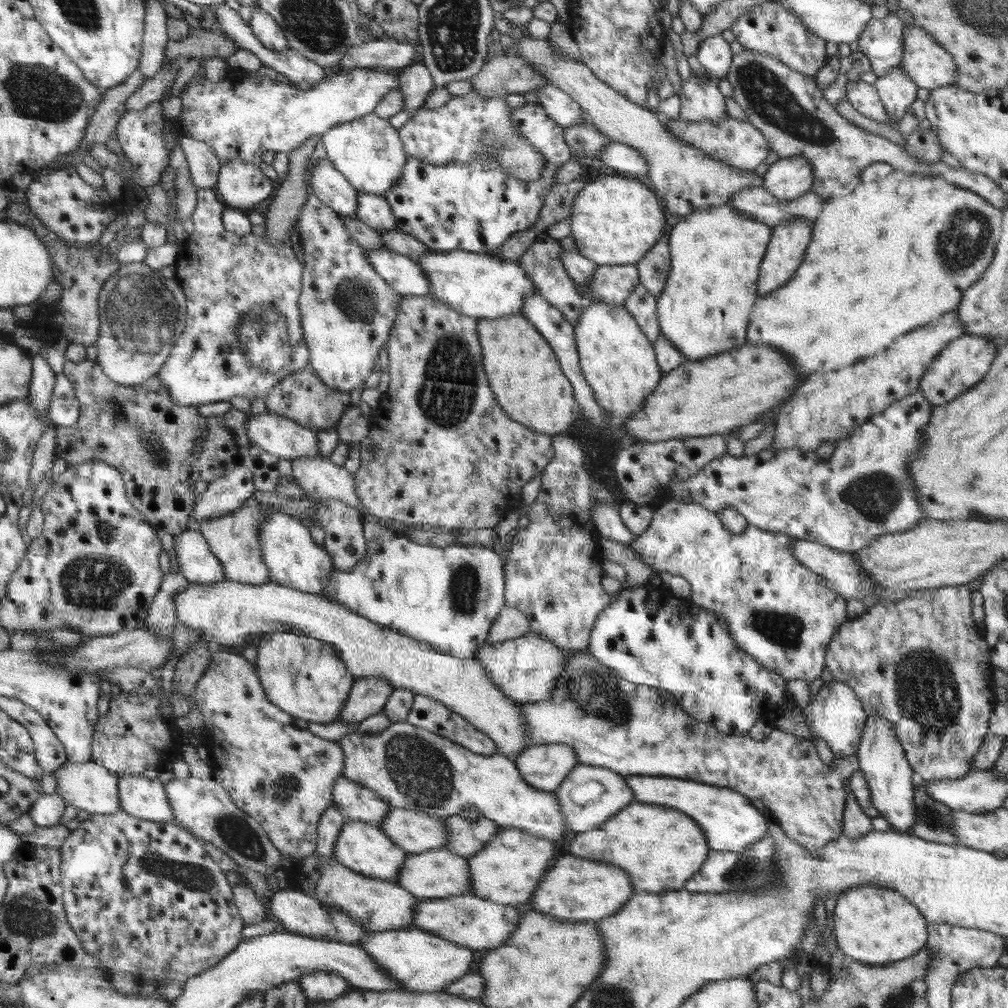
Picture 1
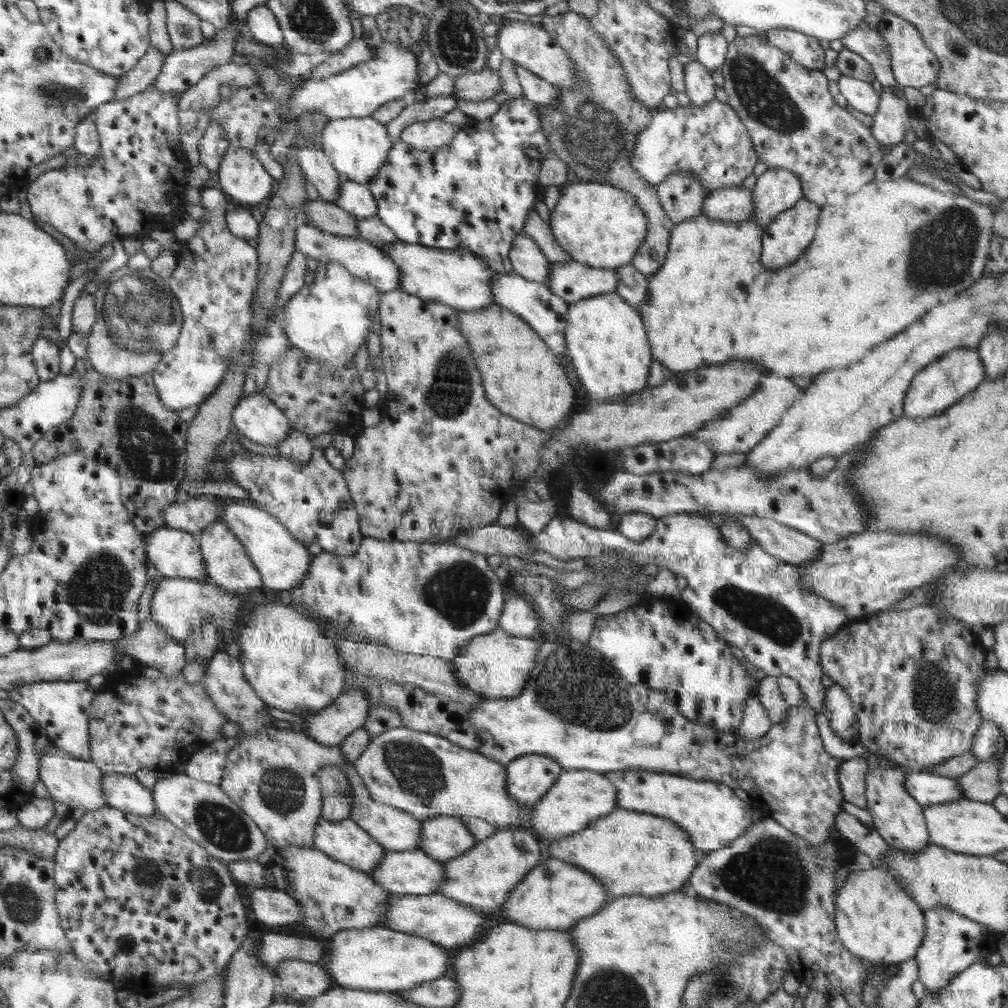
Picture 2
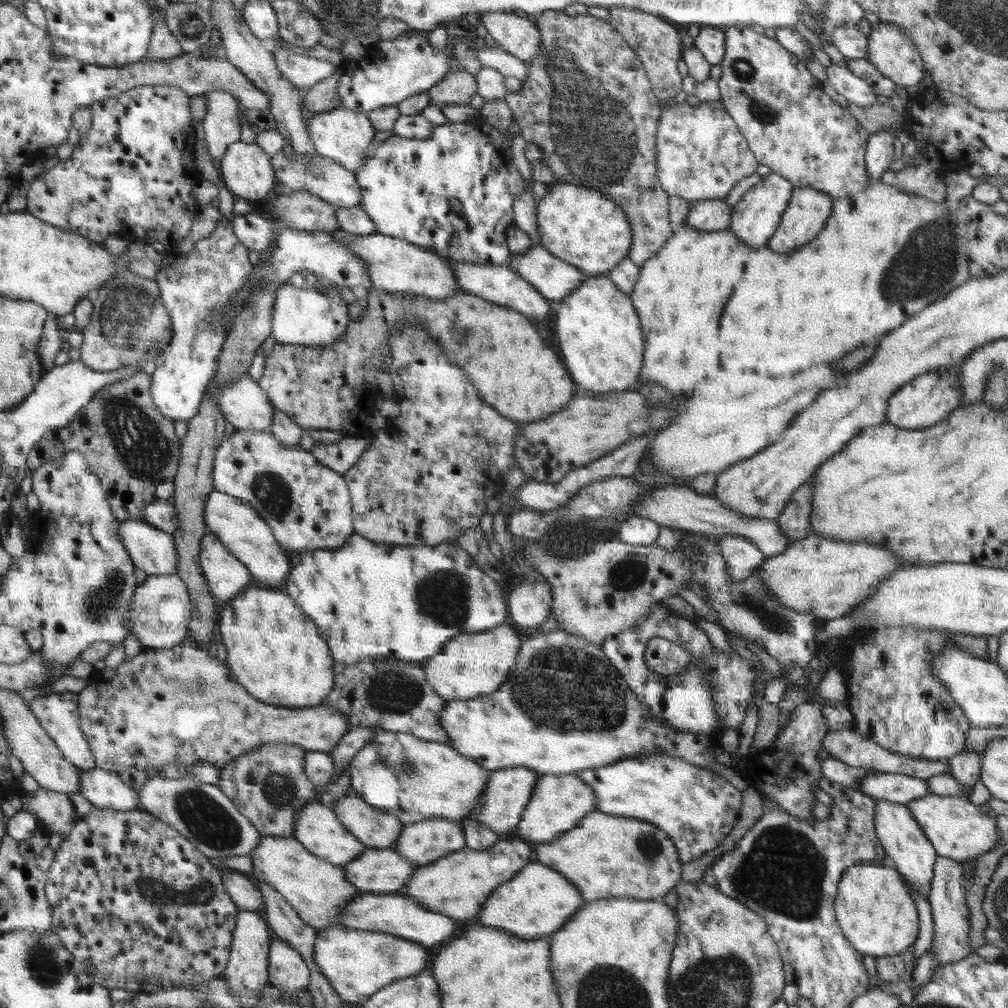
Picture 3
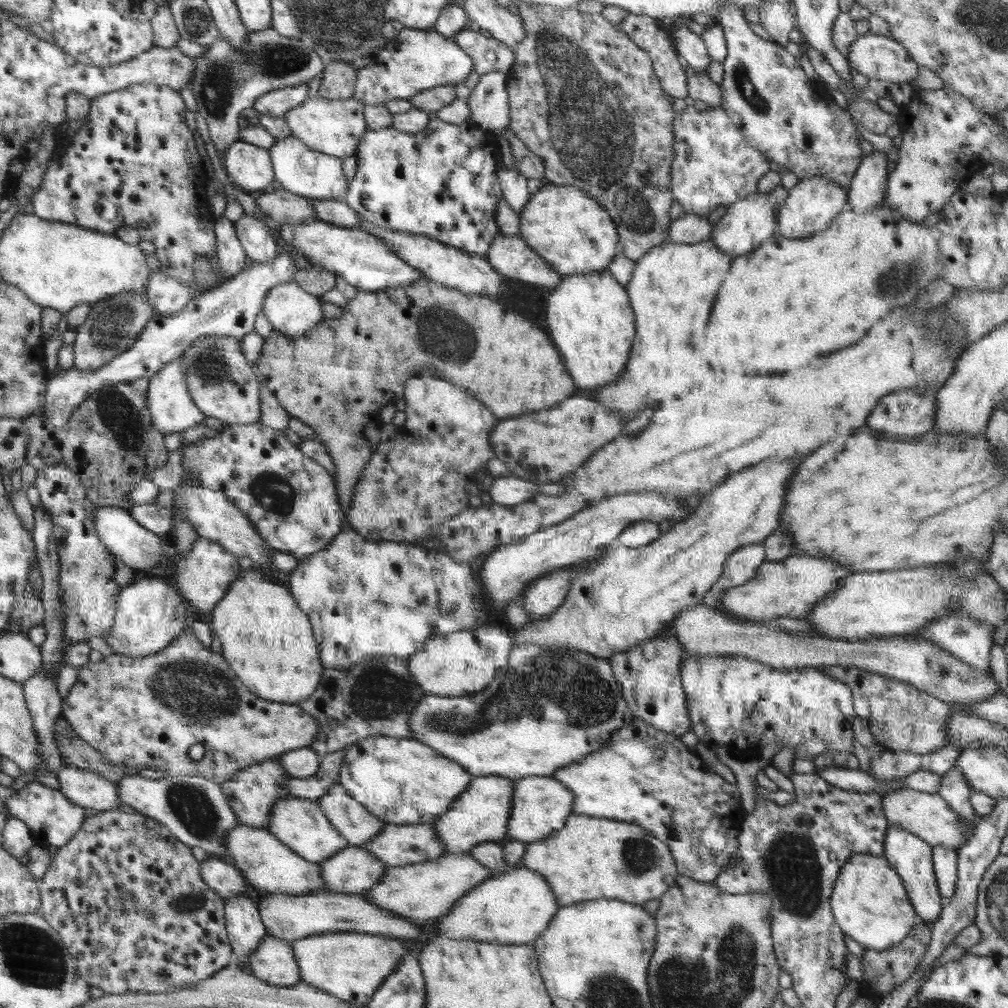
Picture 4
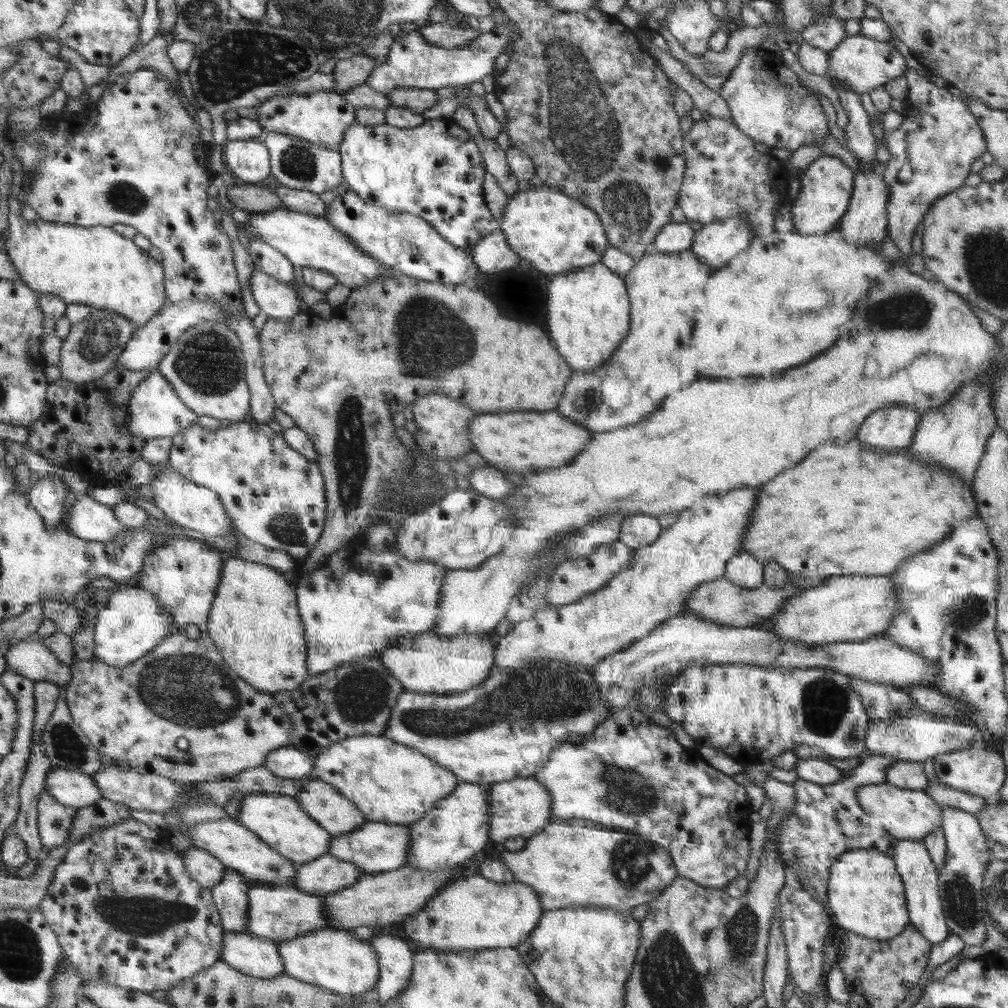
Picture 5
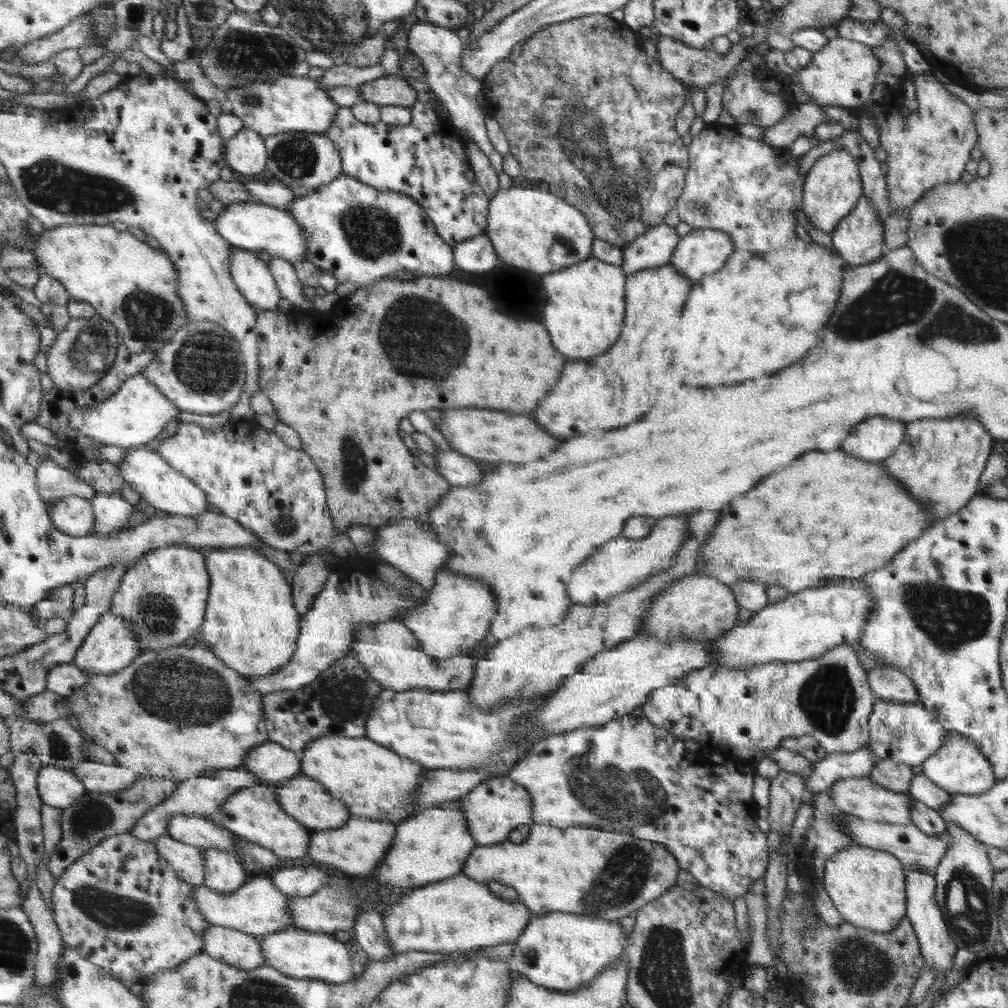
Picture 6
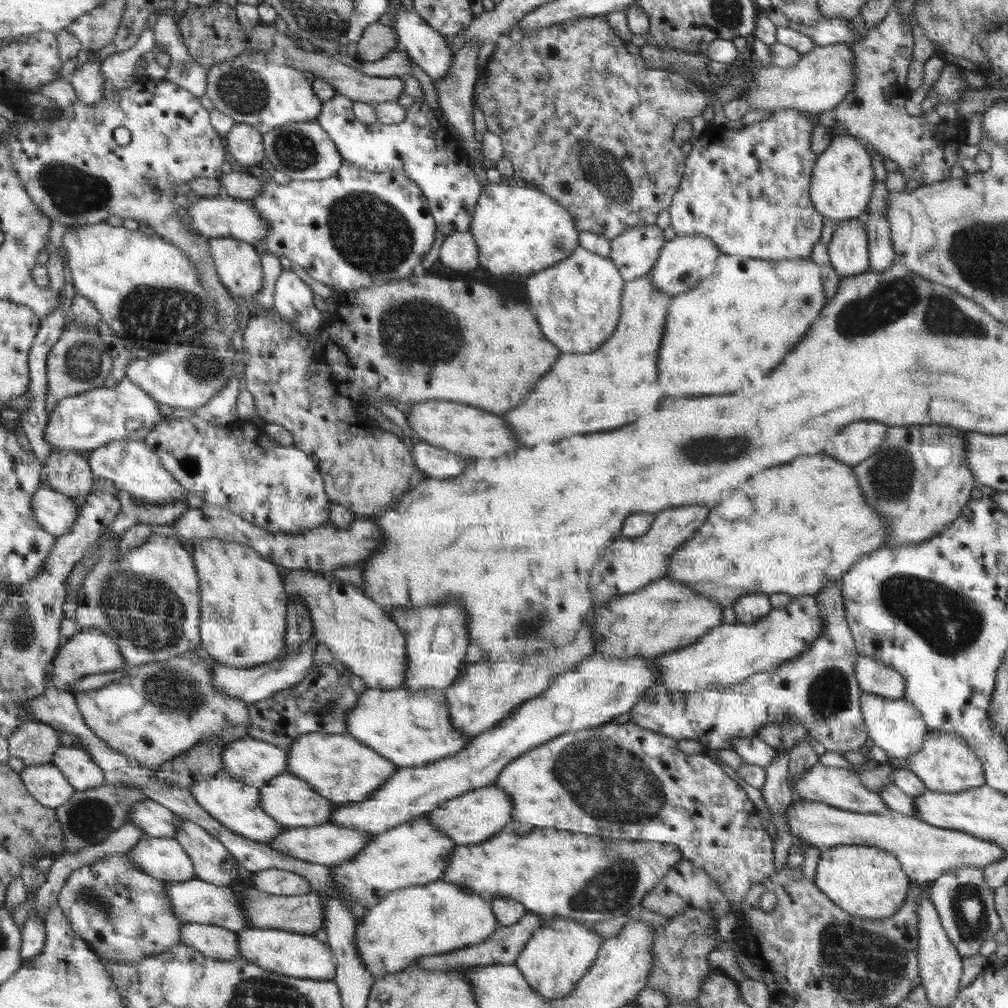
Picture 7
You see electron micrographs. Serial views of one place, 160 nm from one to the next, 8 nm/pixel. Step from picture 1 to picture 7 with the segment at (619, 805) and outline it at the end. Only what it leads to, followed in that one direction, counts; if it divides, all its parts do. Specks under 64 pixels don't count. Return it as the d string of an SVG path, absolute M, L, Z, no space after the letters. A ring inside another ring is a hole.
M492 784L446 801L424 816L433 822L437 830L452 838L456 846L477 845L496 836L513 820L513 802L513 798L503 788Z

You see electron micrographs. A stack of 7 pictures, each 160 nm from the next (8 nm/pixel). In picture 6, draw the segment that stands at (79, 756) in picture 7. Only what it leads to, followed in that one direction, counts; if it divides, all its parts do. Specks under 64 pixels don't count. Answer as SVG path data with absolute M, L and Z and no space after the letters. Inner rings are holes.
M88 760L77 764L72 771L84 783L86 790L94 792L119 791L140 777L127 766Z

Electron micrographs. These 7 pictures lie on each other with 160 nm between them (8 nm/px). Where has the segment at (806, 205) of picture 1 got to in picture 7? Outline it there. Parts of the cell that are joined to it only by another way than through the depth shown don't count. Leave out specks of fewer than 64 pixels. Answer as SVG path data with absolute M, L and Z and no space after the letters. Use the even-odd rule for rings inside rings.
M637 226L621 237L609 240L609 258L620 268L621 277L629 281L648 274L654 266L660 249L668 242L659 226Z

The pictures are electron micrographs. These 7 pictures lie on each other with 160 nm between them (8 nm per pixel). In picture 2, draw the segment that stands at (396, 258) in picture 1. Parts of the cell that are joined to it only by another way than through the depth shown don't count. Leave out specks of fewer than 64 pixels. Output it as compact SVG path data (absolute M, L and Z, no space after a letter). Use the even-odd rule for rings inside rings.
M300 224L296 229L295 238L295 249L308 258L314 258L318 263L327 262L327 260L337 262L344 266L350 274L361 278L364 282L369 282L372 286L376 286L382 293L398 289L399 270L397 263L388 254L385 254L384 250L364 239L325 233L310 224Z

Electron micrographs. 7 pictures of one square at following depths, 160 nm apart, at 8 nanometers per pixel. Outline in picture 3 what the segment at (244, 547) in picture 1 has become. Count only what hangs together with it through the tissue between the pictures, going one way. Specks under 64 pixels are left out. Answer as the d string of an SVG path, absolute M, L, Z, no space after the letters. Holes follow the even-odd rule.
M211 532L203 536L199 557L204 579L210 585L211 595L218 604L225 605L250 586L253 576L249 567L230 554L228 547Z

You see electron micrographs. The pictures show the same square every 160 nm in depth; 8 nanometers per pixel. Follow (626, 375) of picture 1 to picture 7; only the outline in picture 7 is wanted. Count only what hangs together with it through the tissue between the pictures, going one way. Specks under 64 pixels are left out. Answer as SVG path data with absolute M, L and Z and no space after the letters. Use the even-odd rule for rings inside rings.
M578 247L566 262L559 262L544 269L542 274L529 276L526 282L526 292L530 298L530 306L538 314L538 322L542 322L542 332L550 342L562 346L562 352L592 352L602 346L616 330L621 313L621 296L625 279L621 277L620 268L609 258L585 247Z

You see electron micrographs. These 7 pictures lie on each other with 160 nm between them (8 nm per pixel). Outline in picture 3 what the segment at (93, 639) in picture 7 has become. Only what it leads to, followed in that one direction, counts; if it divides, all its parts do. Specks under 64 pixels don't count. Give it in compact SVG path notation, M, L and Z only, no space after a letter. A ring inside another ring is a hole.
M177 574L150 575L133 594L129 612L129 629L145 649L169 649L188 639L192 620L192 599L189 588Z

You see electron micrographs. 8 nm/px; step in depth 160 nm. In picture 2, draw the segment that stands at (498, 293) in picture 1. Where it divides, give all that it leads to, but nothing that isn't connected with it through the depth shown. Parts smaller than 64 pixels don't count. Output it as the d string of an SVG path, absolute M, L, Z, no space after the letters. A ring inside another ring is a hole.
M394 242L380 248L397 263L398 289L418 298L446 303L457 310L473 311L494 305L491 280L496 274L486 263L468 250L442 250L420 244Z

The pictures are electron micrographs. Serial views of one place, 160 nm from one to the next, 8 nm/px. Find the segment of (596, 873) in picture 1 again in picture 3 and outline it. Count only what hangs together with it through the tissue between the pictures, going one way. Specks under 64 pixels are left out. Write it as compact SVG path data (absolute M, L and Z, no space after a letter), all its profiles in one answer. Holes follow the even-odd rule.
M534 862L490 893L480 914L471 922L480 920L479 925L501 929L520 939L538 939L561 930L584 904L581 890L564 874L545 864Z

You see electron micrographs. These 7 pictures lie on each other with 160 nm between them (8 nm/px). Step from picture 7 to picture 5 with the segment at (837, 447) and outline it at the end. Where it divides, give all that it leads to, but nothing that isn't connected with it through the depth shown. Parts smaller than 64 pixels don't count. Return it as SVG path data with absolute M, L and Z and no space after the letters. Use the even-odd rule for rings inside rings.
M893 404L890 408L882 408L869 414L858 429L856 440L862 443L862 447L870 447L882 453L898 451L910 446L920 419L919 412L916 412L909 404Z

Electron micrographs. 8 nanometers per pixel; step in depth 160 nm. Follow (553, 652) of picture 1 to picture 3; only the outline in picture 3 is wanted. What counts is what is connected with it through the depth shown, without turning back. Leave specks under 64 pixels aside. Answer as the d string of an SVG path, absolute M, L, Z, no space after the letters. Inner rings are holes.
M510 623L482 633L463 634L448 641L442 652L427 658L425 677L446 700L466 700L495 693L505 682L507 672L517 664L521 638Z

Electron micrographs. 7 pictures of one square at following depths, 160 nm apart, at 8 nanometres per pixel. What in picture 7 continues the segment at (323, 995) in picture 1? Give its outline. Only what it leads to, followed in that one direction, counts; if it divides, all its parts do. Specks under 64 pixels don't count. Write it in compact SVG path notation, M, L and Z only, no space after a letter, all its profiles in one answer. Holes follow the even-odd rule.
M186 923L182 926L182 945L190 946L202 955L222 961L241 958L238 934L213 924Z

